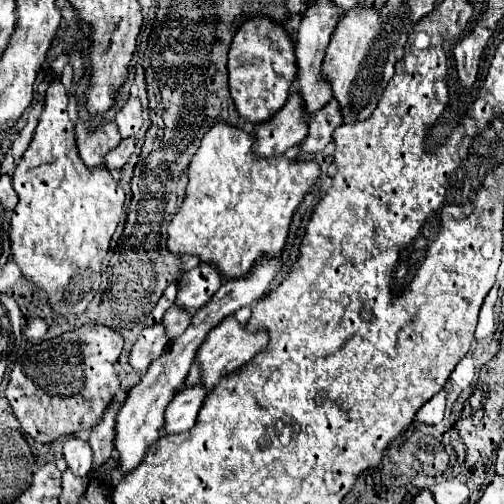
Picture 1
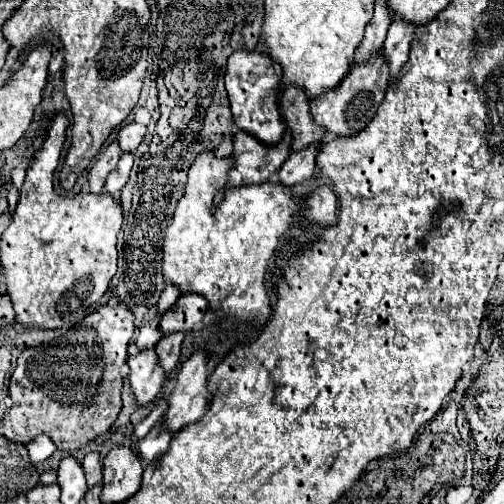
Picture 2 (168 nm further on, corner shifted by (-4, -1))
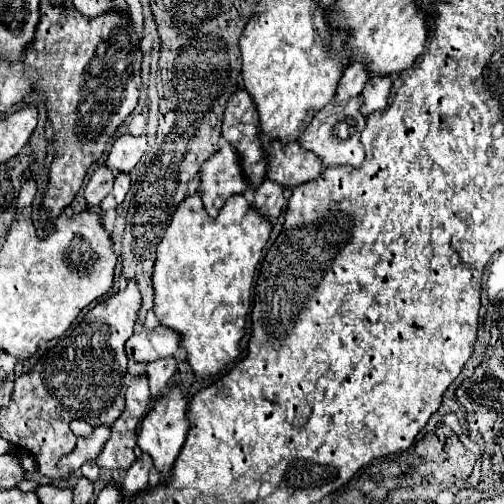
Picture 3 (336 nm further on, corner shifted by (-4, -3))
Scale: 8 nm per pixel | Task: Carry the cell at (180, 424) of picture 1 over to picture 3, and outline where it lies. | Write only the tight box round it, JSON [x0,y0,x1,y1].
[121,453,153,501]

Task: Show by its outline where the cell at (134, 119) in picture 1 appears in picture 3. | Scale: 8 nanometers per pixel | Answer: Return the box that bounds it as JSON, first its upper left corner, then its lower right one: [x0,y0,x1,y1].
[105,133,147,173]

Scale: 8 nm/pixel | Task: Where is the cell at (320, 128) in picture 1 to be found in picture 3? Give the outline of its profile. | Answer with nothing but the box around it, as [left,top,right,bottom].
[255,177,287,219]

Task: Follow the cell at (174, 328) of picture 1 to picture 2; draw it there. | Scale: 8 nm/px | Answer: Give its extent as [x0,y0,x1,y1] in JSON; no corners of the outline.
[155,333,183,375]

